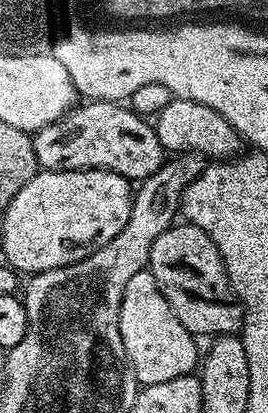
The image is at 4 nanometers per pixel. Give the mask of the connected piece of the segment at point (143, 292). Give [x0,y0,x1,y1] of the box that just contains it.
[120,270,197,385]

